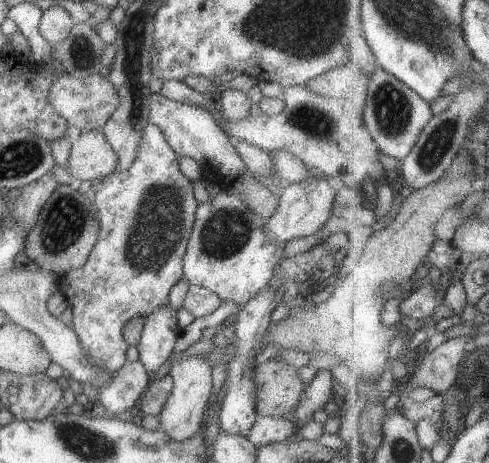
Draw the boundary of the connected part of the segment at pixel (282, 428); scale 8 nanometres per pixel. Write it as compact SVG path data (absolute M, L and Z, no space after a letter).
M258 415L247 436L256 446L294 441L297 428L284 417Z

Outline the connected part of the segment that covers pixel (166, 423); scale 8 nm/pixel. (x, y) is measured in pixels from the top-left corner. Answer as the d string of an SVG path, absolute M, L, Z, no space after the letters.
M196 355L172 365L169 374L173 378L173 389L158 415L159 428L170 439L176 442L185 442L198 433L201 428L209 404L210 392L212 392L212 367L209 366L205 356Z

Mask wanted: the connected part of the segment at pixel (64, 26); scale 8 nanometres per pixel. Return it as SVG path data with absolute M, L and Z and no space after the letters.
M58 4L43 11L39 29L41 35L54 46L70 34L75 23L69 12Z

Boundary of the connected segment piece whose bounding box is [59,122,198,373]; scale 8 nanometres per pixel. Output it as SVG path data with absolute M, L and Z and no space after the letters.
M149 122L143 128L136 160L132 163L132 166L122 172L114 171L112 174L105 176L99 184L99 188L93 199L94 208L97 210L99 216L99 233L97 234L96 244L89 254L86 264L77 269L70 269L66 274L60 274L60 293L64 294L68 306L70 306L71 311L73 312L72 330L76 333L81 346L86 350L85 353L90 364L93 364L102 371L113 373L120 370L127 363L126 349L129 346L122 337L122 328L124 328L124 325L131 318L134 318L134 316L148 317L158 307L168 305L170 288L183 278L183 258L187 249L187 244L189 243L193 224L195 223L195 214L198 204L194 197L194 187L191 180L180 172L178 158L179 156L174 152L174 149L167 143L162 129Z

